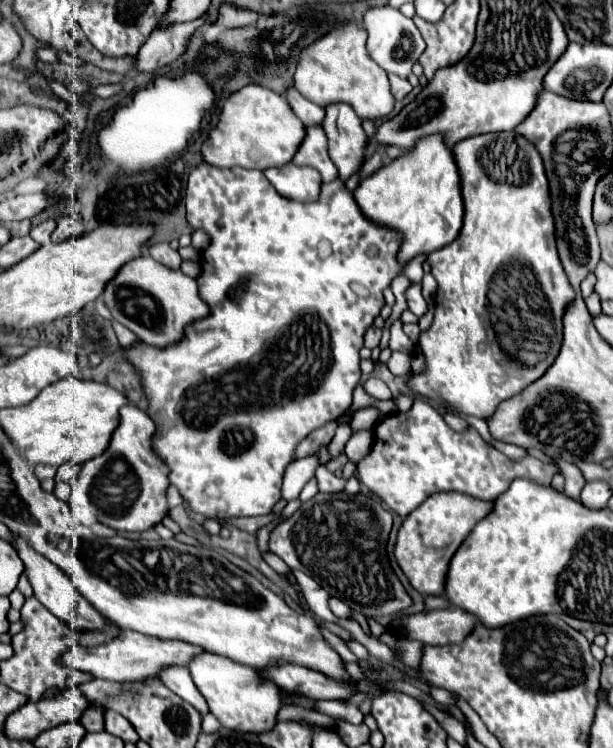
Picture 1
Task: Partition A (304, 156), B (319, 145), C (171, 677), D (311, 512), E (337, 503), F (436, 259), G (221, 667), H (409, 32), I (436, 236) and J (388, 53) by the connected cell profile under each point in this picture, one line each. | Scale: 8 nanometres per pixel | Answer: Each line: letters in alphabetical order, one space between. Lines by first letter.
A B
C
D E
F
G
H J
I

